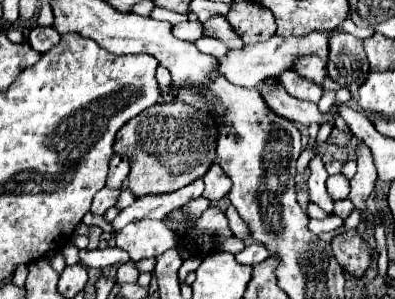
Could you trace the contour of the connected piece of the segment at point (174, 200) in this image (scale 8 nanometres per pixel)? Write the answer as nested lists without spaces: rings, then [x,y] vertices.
[[[195,179],[193,183],[189,183],[189,187],[183,187],[181,191],[175,191],[175,193],[137,197],[133,205],[129,205],[127,209],[123,209],[115,217],[113,229],[115,231],[121,231],[127,223],[133,223],[133,221],[139,221],[145,218],[163,219],[169,211],[187,205],[195,197],[201,197],[201,193],[203,193],[203,179]]]

